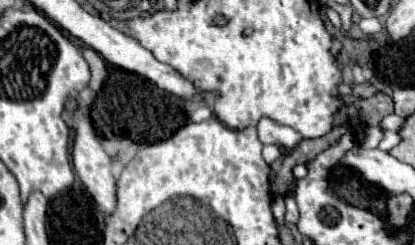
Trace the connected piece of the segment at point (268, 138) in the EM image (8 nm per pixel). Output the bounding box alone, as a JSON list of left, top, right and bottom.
[257,117,301,149]

